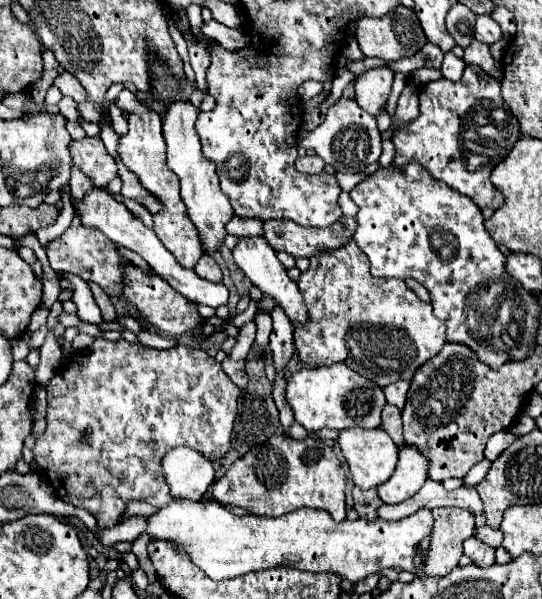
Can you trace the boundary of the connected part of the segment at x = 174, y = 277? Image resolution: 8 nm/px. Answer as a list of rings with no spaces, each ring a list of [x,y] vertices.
[[[94,188],[90,190],[88,194],[84,194],[82,200],[74,200],[70,196],[70,204],[74,206],[74,214],[80,218],[80,222],[84,226],[92,226],[92,228],[98,228],[100,232],[104,232],[112,242],[120,244],[120,246],[126,246],[130,250],[134,250],[136,254],[140,254],[148,266],[158,274],[162,276],[176,292],[180,292],[184,298],[196,302],[196,304],[206,304],[206,306],[212,306],[212,308],[218,308],[222,304],[228,302],[228,288],[220,282],[210,282],[210,280],[204,280],[200,278],[194,270],[188,270],[184,266],[180,266],[176,262],[176,258],[164,248],[164,244],[158,240],[156,232],[152,228],[146,228],[144,222],[134,216],[122,202],[118,202],[116,198],[112,198],[106,190],[102,188]]]

